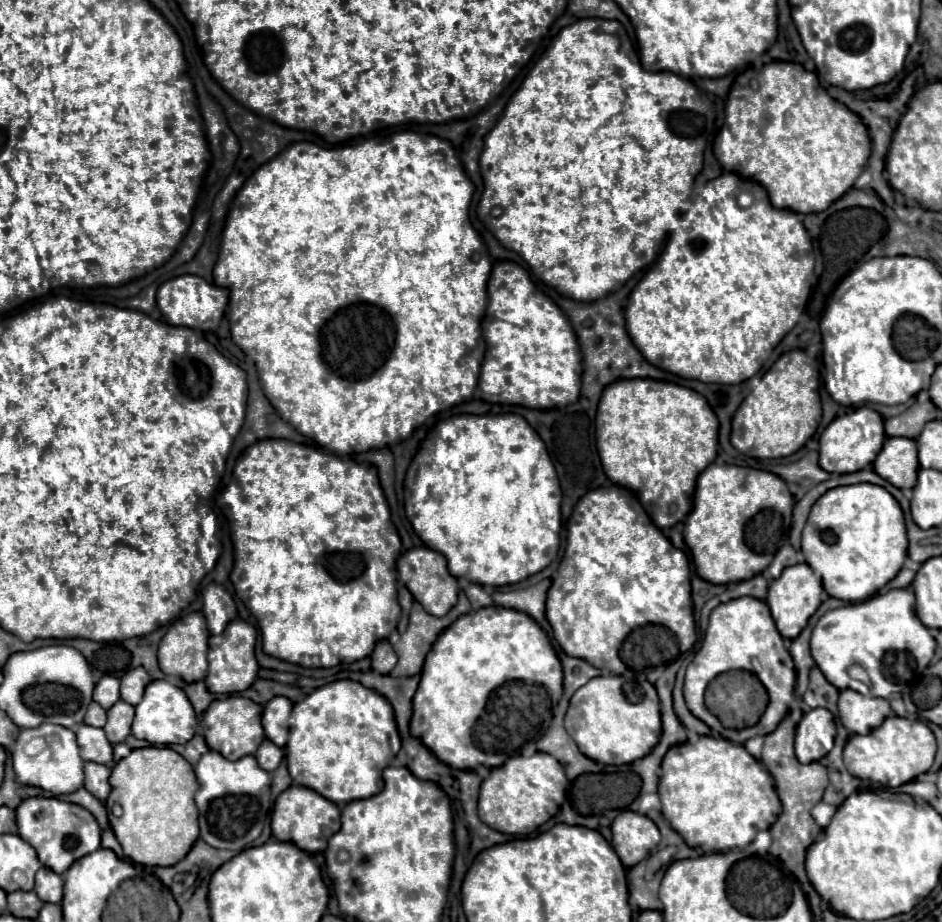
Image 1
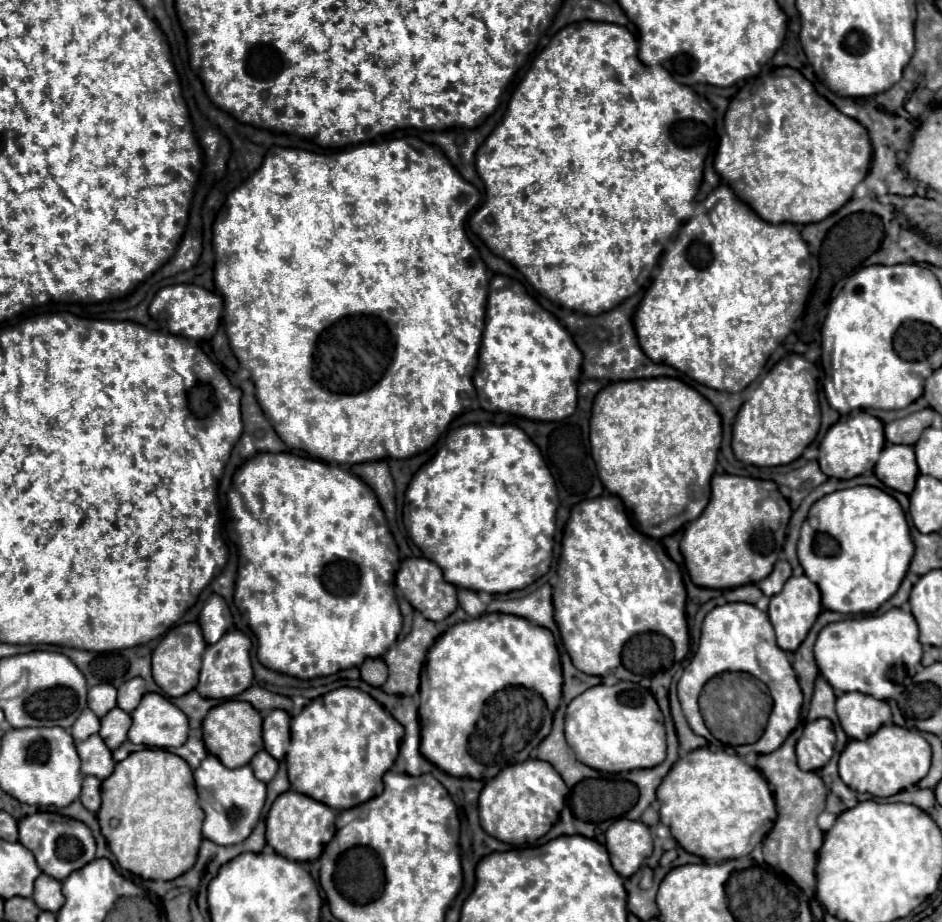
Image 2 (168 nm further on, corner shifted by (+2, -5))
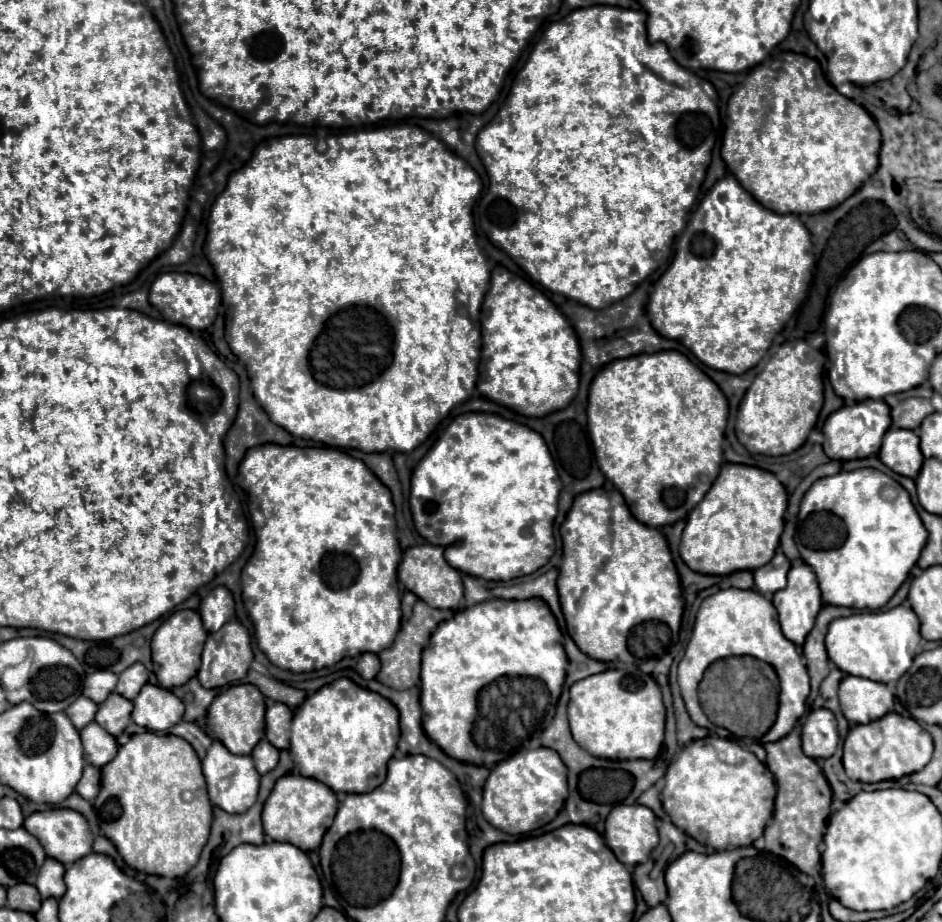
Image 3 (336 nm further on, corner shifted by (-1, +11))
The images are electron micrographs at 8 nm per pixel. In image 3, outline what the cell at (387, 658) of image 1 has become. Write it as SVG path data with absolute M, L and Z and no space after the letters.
M360 654L358 656L358 664L356 664L356 672L364 678L364 680L372 680L380 670L380 660L376 654Z

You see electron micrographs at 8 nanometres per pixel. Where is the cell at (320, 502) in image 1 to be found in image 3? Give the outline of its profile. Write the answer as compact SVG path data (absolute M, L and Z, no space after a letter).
M264 444L258 448L250 448L239 465L240 484L249 495L249 512L254 532L256 532L256 552L248 560L242 570L242 600L254 622L258 648L268 656L272 664L290 672L310 672L326 666L334 666L342 658L354 658L362 652L378 654L384 648L392 646L396 632L400 630L400 592L396 568L402 560L402 550L396 538L396 522L394 522L394 504L390 490L366 468L364 462L336 450L336 448L296 448L296 446L278 446Z

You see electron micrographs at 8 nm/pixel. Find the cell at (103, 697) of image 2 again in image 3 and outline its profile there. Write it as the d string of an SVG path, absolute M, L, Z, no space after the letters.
M96 670L92 674L86 676L84 680L84 696L90 698L92 702L100 704L108 698L108 694L114 692L116 688L116 680L118 676L114 672L108 672L108 670Z

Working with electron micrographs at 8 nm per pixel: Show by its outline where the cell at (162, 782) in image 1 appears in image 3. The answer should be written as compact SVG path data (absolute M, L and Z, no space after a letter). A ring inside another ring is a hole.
M134 734L128 744L118 748L118 754L112 762L102 768L102 790L92 802L102 834L116 846L122 860L144 874L164 876L164 878L182 878L198 862L200 852L210 836L212 826L212 804L208 800L206 788L202 794L202 766L194 748L180 736L172 734ZM184 792L192 792L194 798L188 802L182 798Z

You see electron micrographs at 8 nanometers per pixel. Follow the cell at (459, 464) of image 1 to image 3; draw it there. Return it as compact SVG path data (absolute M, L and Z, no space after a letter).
M470 412L454 418L436 446L414 468L410 508L418 534L430 544L444 546L444 558L452 568L476 578L506 582L536 572L554 554L552 524L561 488L554 460L538 432L498 414Z

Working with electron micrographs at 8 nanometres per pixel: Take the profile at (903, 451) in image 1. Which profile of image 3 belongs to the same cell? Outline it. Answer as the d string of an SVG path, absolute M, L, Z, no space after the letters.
M890 428L880 448L880 460L896 474L916 478L924 462L920 452L920 438L912 430Z

